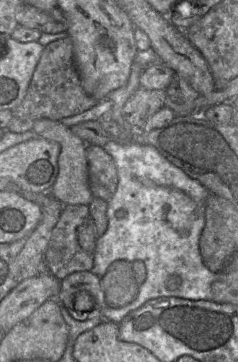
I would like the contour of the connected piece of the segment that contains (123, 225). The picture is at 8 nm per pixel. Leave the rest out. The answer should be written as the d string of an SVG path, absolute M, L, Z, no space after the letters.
M111 140L103 146L103 149L110 155L117 167L118 185L112 198L107 201L108 227L105 233L96 240L91 271L97 276L102 276L115 260L142 261L146 268L146 279L138 286L137 296L131 303L120 308L106 305L102 309L101 316L118 324L129 312L159 297L210 301L211 285L217 279L217 274L211 272L203 263L199 241L205 226L205 203L208 196L213 193L170 163L153 146L119 143Z

